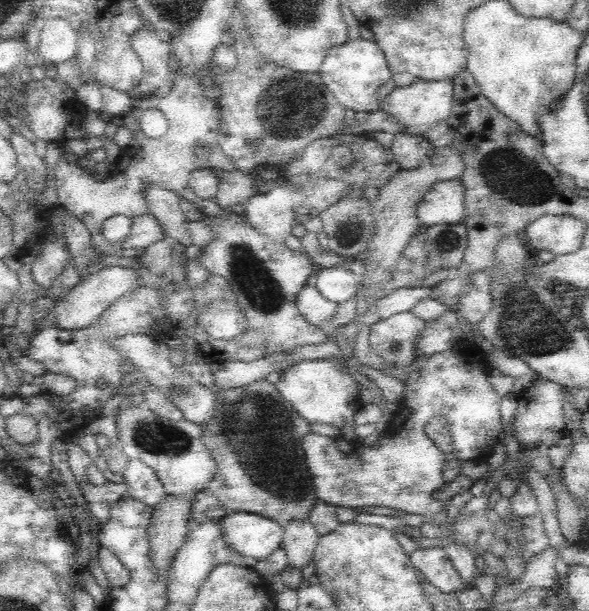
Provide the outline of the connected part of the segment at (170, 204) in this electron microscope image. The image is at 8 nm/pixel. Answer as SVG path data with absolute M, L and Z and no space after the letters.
M148 185L144 191L144 197L146 197L148 213L156 217L166 237L172 237L176 243L182 243L184 247L190 247L192 245L190 229L188 229L190 221L186 219L186 215L178 205L182 197L158 185Z

